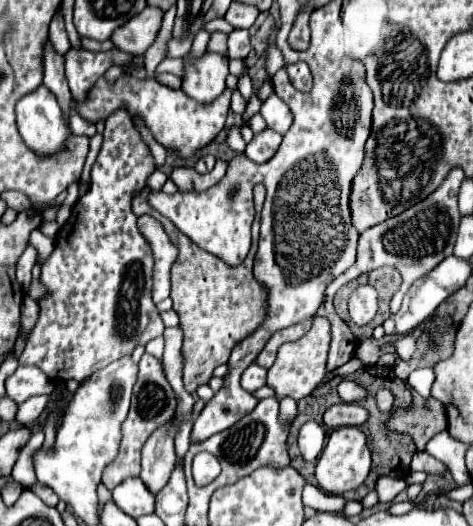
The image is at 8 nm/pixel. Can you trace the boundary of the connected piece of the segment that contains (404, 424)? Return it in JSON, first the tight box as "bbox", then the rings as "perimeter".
{"bbox":[386,394,446,452],"perimeter":[[[412,394],[414,396],[414,404],[408,412],[394,412],[392,418],[386,422],[386,426],[390,430],[396,430],[396,432],[406,432],[414,438],[414,444],[420,452],[424,452],[426,448],[426,442],[438,434],[440,430],[446,428],[446,412],[444,412],[444,406],[430,398],[430,408],[424,410],[422,408],[422,398],[418,394]]]}

